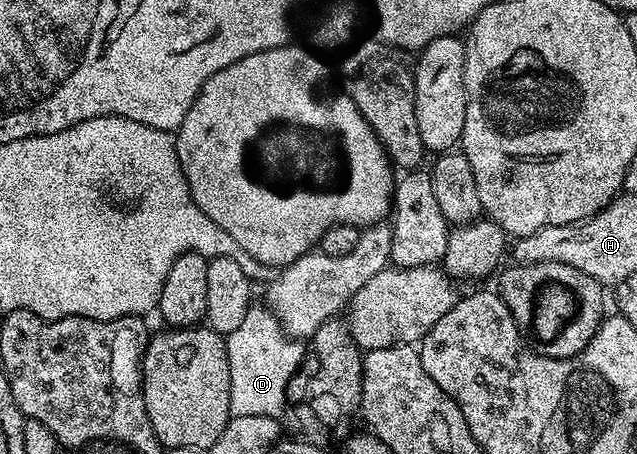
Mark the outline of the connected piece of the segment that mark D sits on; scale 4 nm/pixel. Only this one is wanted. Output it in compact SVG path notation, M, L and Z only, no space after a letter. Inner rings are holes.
M264 304L252 305L246 312L246 320L242 320L241 326L227 335L226 341L233 415L280 418L284 406L289 405L288 385L304 358L305 343L288 337L279 318Z

